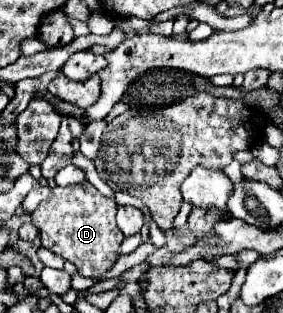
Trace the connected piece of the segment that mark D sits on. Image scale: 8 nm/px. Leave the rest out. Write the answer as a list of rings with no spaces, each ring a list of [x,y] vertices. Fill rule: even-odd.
[[[80,182],[74,186],[56,186],[44,204],[40,204],[31,214],[32,223],[40,230],[42,246],[50,252],[70,260],[82,276],[102,276],[106,274],[118,254],[118,246],[124,234],[116,226],[116,202],[104,198],[90,182]]]

